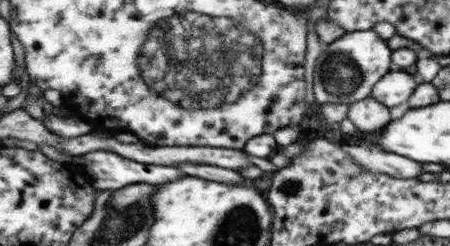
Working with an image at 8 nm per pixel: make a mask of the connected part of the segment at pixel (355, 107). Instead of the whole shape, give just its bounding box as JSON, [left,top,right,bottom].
[347,96,393,135]

